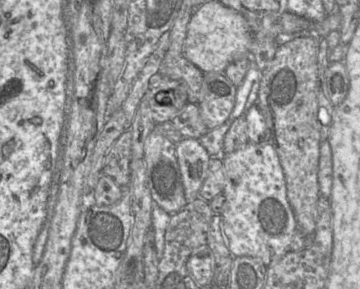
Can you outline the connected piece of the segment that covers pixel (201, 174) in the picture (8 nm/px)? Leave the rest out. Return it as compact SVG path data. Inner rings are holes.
M184 137L176 144L176 155L182 176L187 201L198 197L198 193L208 175L211 156L199 139Z

